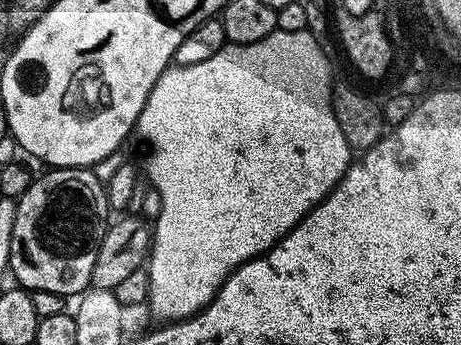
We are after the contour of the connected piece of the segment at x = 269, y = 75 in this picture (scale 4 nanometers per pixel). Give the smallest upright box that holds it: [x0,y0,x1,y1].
[134,28,354,322]

